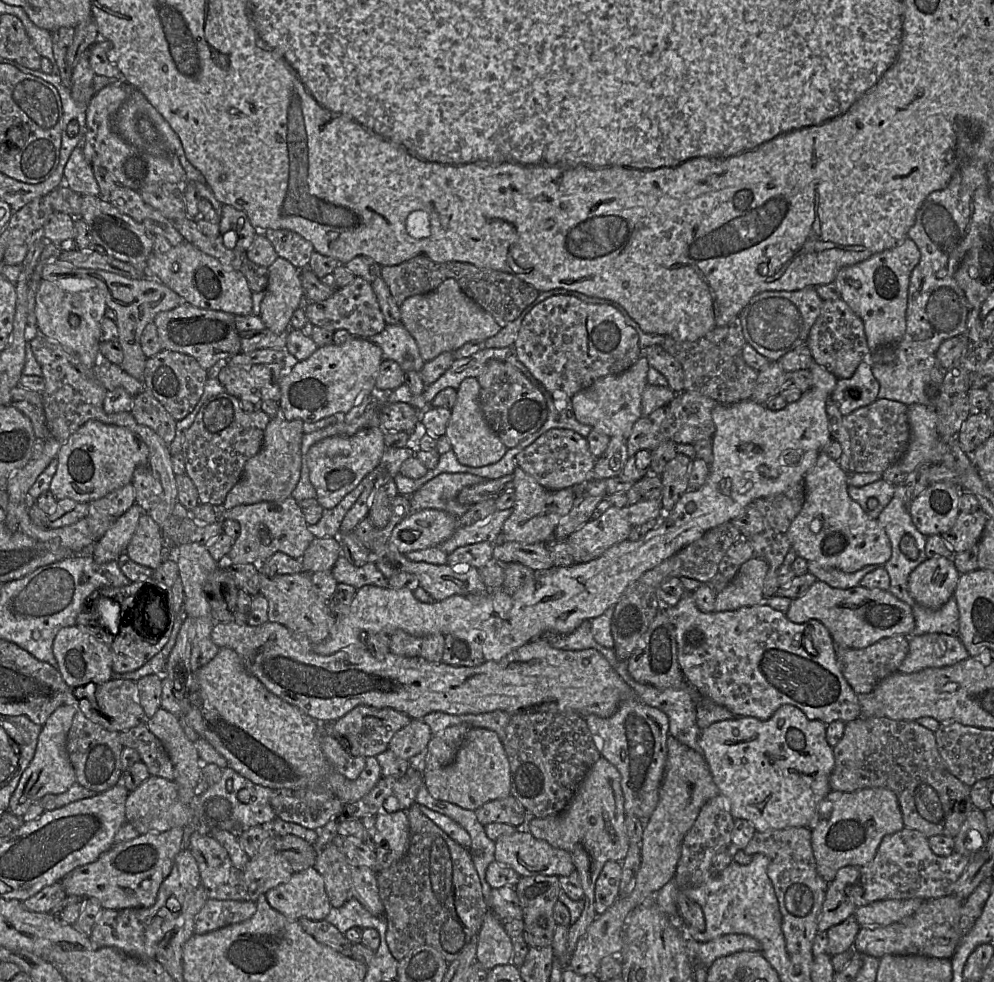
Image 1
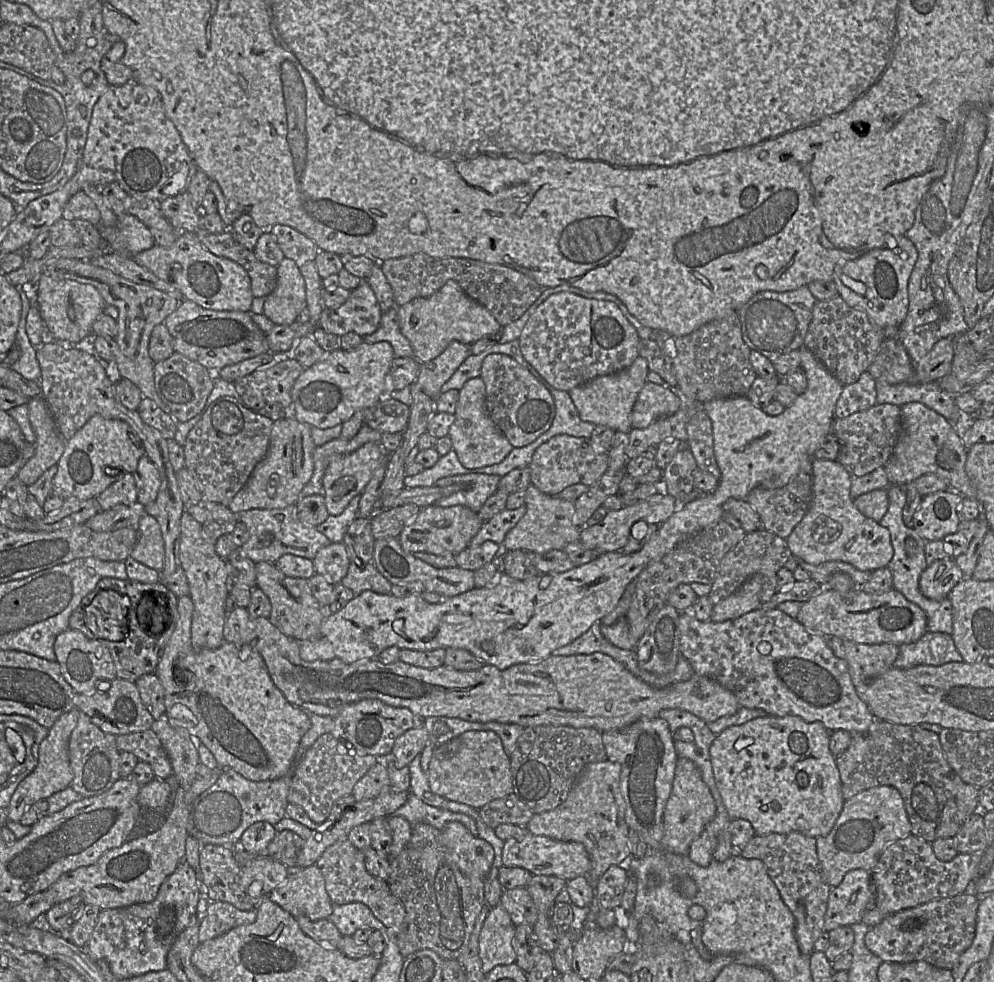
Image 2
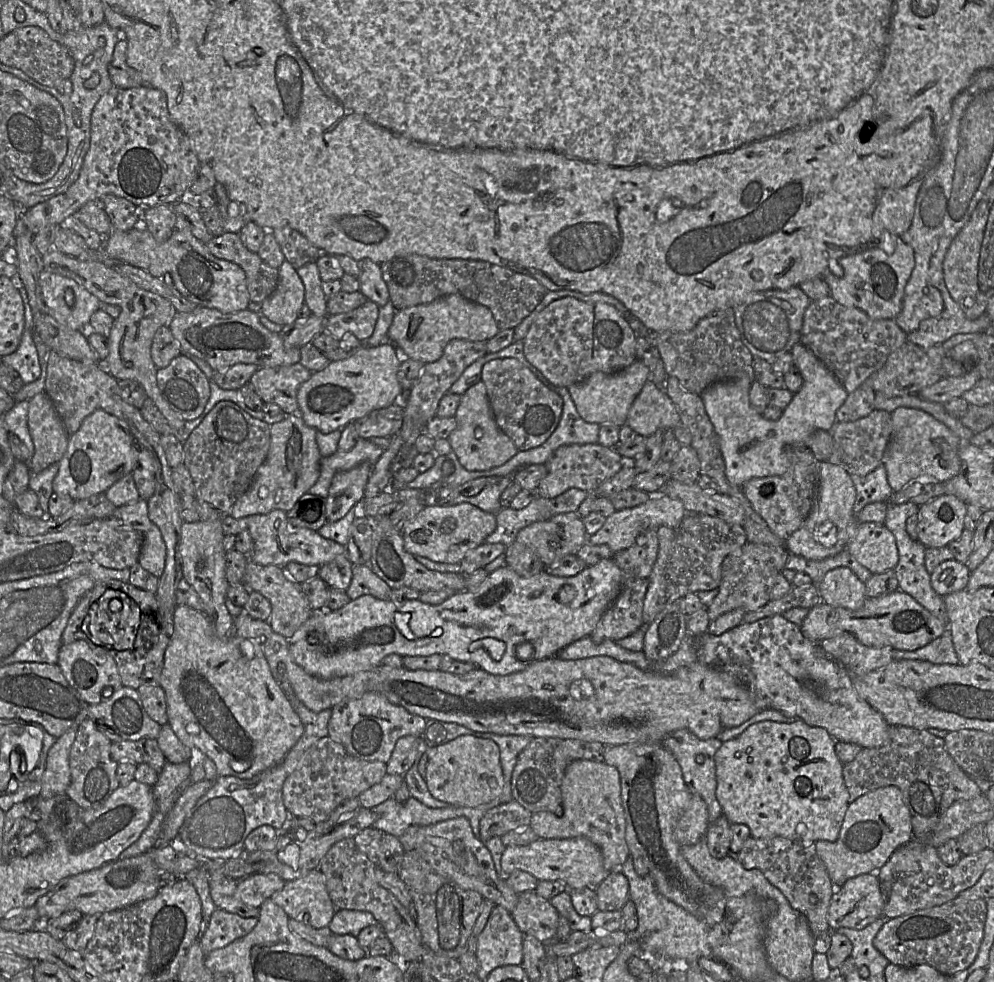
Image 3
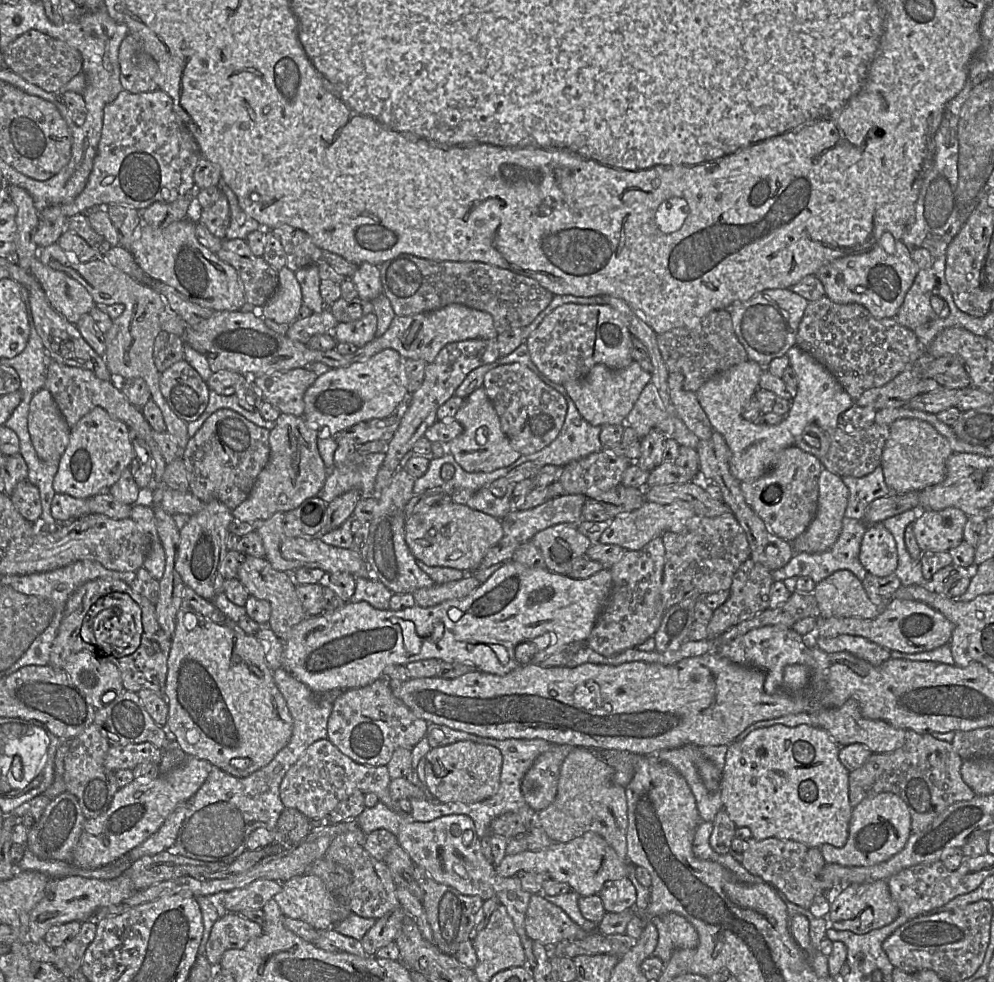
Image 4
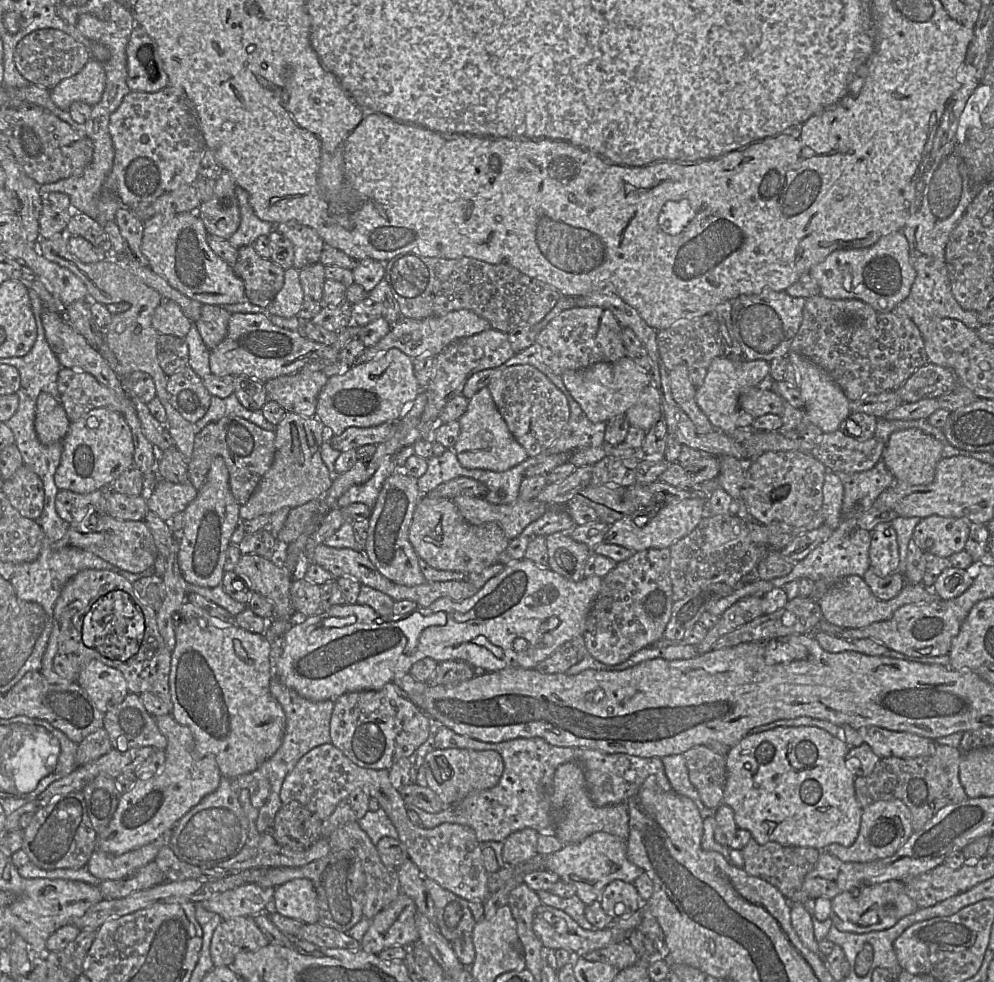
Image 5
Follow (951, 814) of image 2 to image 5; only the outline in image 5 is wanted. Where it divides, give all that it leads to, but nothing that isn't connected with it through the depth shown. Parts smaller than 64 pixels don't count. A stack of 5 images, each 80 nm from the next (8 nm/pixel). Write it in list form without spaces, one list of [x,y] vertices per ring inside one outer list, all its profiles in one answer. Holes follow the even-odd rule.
[[[938,743],[931,756],[880,758],[871,774],[864,777],[856,776],[854,780],[856,799],[862,809],[876,801],[892,799],[902,801],[911,812],[913,830],[919,831],[945,806],[968,799],[959,779],[961,758],[960,749]]]

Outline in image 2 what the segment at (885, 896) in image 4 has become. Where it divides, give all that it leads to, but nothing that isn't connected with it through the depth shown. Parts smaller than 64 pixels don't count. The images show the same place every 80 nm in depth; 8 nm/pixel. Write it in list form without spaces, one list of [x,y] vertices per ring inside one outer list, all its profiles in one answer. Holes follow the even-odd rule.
[[[854,869],[846,873],[841,883],[831,889],[825,912],[823,931],[829,932],[841,926],[861,923],[863,914],[874,907],[874,887],[870,873],[863,869]]]

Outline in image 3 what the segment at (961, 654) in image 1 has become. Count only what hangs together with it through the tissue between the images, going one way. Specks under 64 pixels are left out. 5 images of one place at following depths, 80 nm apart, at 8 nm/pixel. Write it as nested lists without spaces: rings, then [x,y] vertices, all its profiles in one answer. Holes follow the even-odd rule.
[[[949,630],[919,649],[912,651],[893,649],[892,660],[922,660],[949,665],[959,663]]]

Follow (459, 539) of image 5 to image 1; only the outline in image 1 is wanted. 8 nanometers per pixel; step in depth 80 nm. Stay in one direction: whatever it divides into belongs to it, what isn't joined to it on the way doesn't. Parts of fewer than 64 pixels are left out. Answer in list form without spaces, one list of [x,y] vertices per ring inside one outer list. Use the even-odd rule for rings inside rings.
[[[435,509],[412,512],[394,527],[388,545],[403,555],[437,547],[460,527],[458,518],[448,512]]]

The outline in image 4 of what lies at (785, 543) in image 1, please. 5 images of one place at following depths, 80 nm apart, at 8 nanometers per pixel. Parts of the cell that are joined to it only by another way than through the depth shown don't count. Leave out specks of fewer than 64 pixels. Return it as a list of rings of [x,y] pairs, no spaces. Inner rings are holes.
[[[747,559],[733,575],[727,600],[713,611],[707,623],[707,640],[713,640],[731,627],[742,621],[753,618],[769,608],[770,589],[773,583],[772,572],[762,564]]]

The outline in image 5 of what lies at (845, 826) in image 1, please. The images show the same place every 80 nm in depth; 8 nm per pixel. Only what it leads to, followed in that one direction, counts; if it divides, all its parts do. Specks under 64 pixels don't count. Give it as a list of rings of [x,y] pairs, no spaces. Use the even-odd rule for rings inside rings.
[[[876,801],[863,809],[859,833],[851,846],[832,843],[825,851],[842,862],[872,862],[891,857],[907,842],[913,832],[911,812],[902,801]]]

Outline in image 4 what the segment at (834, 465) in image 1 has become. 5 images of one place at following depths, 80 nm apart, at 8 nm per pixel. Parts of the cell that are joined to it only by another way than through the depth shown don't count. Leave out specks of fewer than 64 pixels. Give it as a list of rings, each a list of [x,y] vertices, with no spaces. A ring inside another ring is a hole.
[[[825,467],[819,475],[818,508],[807,529],[791,545],[794,552],[820,553],[838,539],[849,499],[849,489],[840,476]],[[876,523],[867,528],[860,546],[859,560],[867,573],[875,576],[887,576],[896,570],[896,542],[883,523]]]

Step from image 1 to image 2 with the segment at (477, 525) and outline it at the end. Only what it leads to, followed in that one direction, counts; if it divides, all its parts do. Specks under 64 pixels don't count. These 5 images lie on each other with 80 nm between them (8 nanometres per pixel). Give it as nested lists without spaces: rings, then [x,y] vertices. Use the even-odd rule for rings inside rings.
[[[525,505],[517,509],[504,509],[498,512],[489,520],[483,522],[467,548],[475,548],[485,541],[502,544],[506,534],[519,522],[525,512]]]

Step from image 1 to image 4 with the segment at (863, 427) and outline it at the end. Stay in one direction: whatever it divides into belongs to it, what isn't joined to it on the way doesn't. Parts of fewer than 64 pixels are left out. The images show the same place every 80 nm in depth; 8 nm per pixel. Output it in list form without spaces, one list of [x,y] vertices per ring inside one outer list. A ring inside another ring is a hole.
[[[873,423],[867,428],[845,432],[841,427],[836,427],[829,433],[830,448],[827,454],[820,458],[823,466],[838,476],[863,477],[870,474],[881,465],[884,446],[889,437],[890,426]]]

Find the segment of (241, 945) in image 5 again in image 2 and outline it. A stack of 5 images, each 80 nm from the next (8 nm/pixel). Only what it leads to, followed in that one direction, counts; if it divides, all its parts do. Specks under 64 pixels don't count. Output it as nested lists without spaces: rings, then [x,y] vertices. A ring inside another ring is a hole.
[[[209,902],[199,922],[199,943],[221,936],[237,926],[252,924],[255,919],[255,909],[244,911],[227,902]]]

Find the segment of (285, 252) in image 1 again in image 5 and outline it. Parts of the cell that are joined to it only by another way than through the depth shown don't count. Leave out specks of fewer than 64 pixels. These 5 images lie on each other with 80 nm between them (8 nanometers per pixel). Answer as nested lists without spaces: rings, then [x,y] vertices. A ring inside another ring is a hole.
[[[288,221],[275,226],[275,231],[293,244],[293,268],[300,271],[306,266],[319,262],[324,241],[314,229],[295,221]]]

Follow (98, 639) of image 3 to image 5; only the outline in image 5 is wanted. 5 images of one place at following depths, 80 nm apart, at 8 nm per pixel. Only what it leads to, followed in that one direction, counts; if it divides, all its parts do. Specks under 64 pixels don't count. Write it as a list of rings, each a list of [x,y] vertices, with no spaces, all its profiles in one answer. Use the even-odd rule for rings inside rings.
[[[113,590],[100,597],[84,617],[82,641],[105,658],[125,661],[135,655],[141,647],[145,633],[143,612],[122,590]]]

